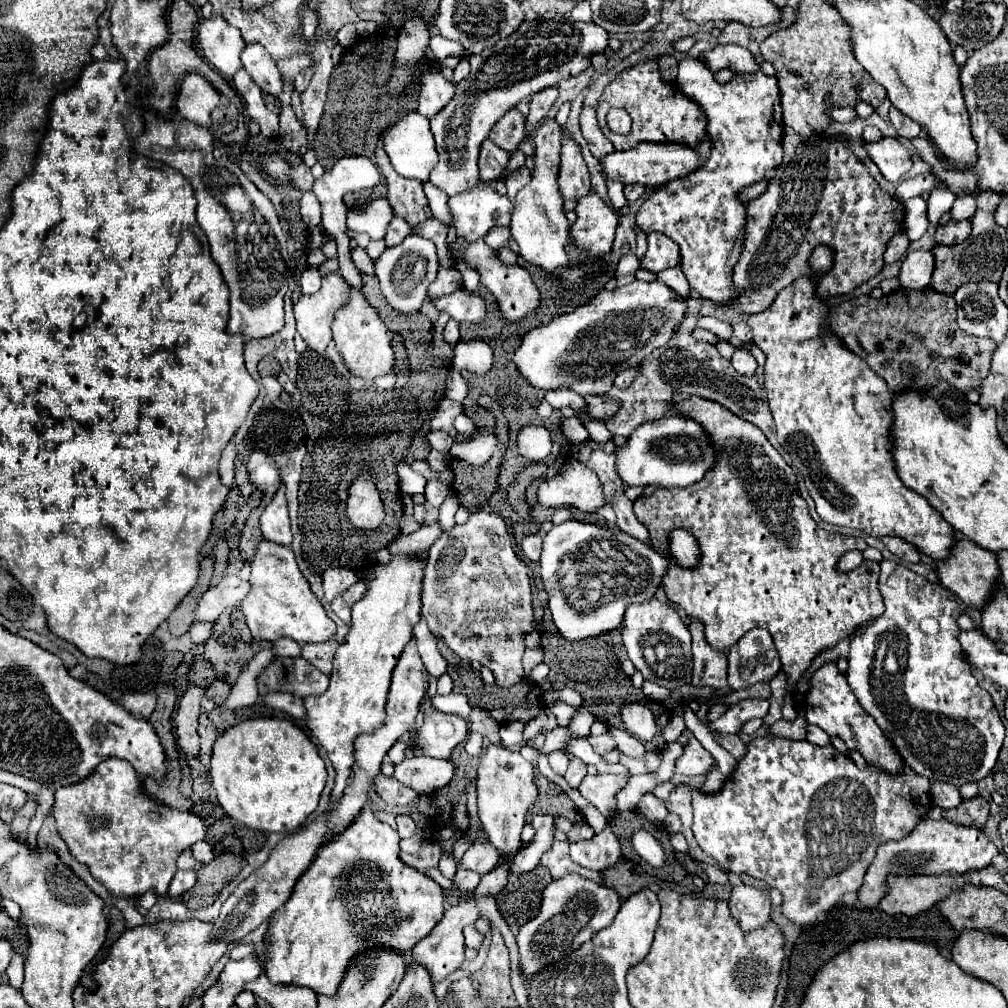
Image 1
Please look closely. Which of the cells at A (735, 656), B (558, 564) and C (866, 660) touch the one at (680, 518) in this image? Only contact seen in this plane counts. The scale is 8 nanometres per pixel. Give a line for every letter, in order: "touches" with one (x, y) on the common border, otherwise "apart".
A: touches (772, 641)
B: touches (667, 547)
C: touches (882, 601)

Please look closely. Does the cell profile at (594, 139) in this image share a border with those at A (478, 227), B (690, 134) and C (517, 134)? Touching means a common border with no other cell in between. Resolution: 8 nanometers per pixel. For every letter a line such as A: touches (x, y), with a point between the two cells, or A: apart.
A: apart
B: touches (602, 131)
C: apart

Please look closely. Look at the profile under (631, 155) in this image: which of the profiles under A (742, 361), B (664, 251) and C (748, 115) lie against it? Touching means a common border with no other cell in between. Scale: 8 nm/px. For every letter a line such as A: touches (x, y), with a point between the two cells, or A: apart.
A: apart
B: apart
C: touches (677, 178)

